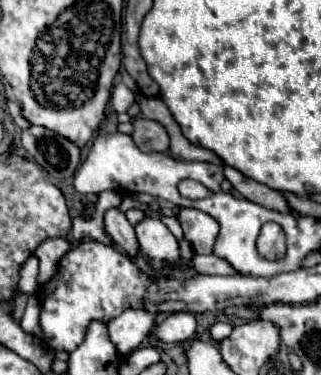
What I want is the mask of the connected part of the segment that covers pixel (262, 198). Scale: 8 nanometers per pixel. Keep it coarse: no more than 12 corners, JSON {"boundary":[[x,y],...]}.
{"boundary":[[234,167],[226,179],[248,201],[266,209],[292,211],[280,191],[248,179]]}

